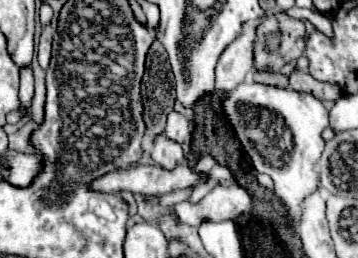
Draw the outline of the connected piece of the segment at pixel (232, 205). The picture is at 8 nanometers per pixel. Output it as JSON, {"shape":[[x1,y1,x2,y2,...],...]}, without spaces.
{"shape":[[236,183,214,187,196,205,184,201,174,207,174,213,182,223,198,227,204,221,236,221,246,213,246,205,252,205,250,195]]}

